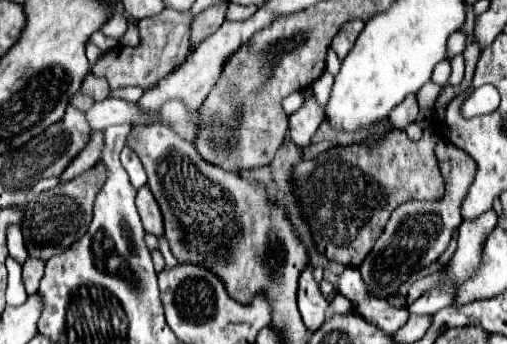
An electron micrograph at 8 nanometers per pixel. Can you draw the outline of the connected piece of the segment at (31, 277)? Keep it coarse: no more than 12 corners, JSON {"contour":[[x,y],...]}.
{"contour":[[28,257],[22,281],[28,295],[38,291],[44,261]]}

